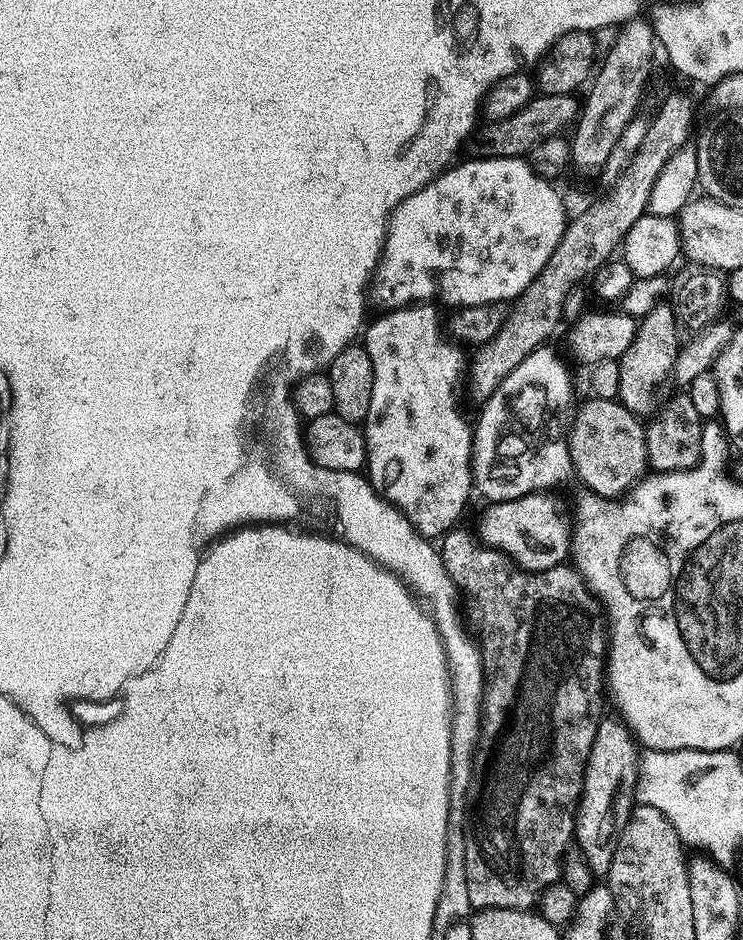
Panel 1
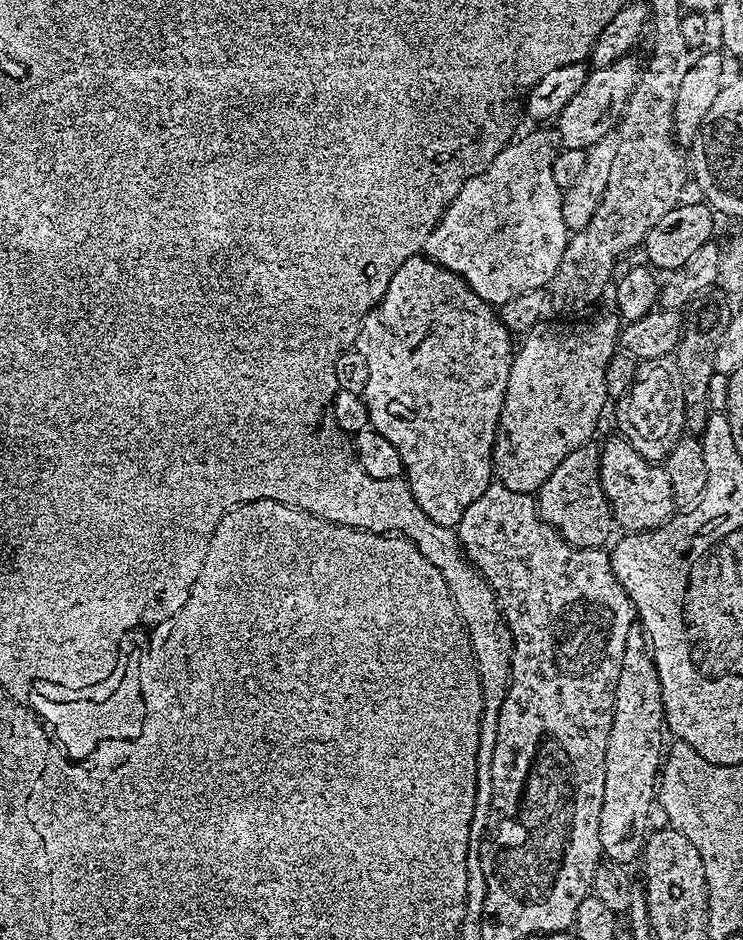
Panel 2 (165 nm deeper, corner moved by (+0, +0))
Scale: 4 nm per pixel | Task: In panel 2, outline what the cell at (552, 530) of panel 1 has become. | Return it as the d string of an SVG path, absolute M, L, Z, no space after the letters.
M592 442L577 443L575 447L568 451L566 458L562 458L560 465L553 472L549 472L541 483L535 501L540 519L555 528L565 543L571 544L573 548L604 548L609 543L608 535L611 534L612 528L614 529L614 521L608 500L604 496L603 488L600 485L601 449L596 444L594 446L588 443Z

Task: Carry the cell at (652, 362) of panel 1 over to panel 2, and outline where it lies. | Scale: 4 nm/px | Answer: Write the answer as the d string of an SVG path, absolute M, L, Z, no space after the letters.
M675 355L639 361L627 395L617 399L614 406L616 424L620 427L619 435L624 437L644 460L663 461L685 427L681 375L678 374Z

